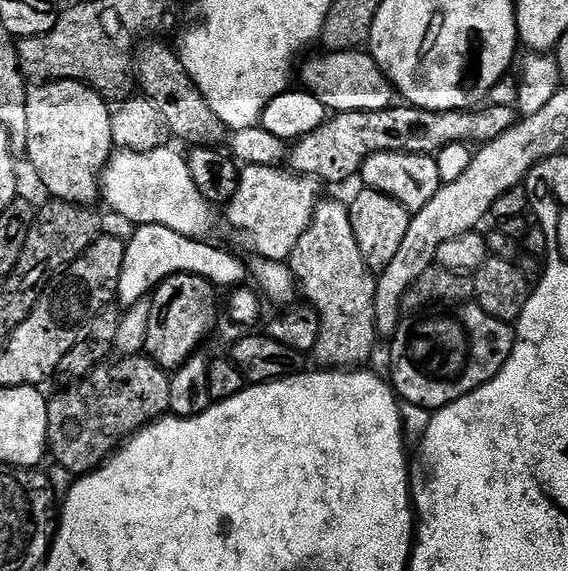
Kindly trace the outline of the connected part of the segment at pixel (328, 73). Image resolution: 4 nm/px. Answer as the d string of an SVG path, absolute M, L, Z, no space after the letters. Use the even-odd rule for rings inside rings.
M360 49L333 50L322 58L313 58L305 67L300 67L300 85L325 103L330 111L342 110L388 110L394 105L395 86L388 73L379 65L372 53L361 54Z

